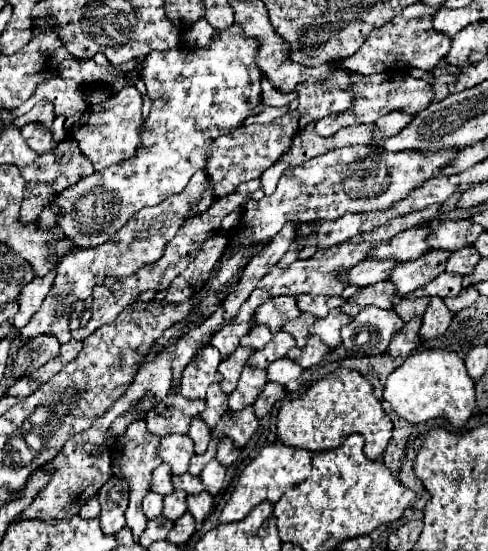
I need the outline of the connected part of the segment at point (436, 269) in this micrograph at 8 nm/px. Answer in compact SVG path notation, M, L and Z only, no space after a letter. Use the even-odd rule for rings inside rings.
M430 249L428 253L424 253L424 257L418 257L416 261L398 263L396 269L392 269L390 273L390 281L396 285L396 295L404 297L444 273L448 255L450 253L444 249Z

